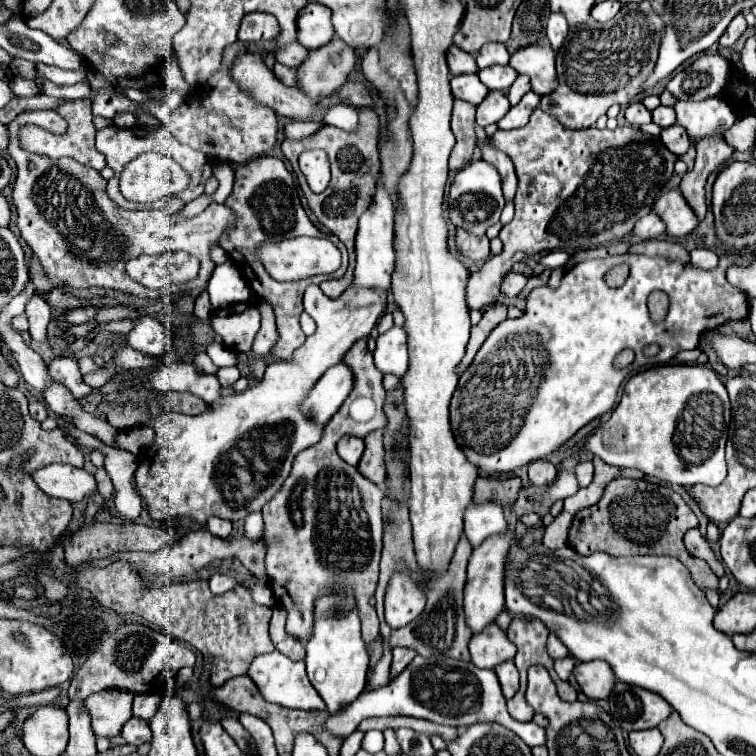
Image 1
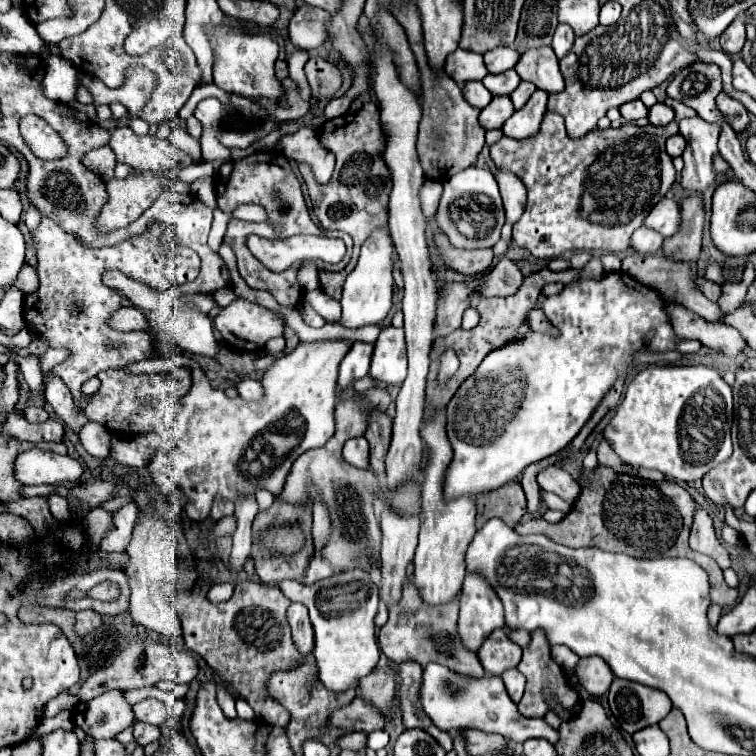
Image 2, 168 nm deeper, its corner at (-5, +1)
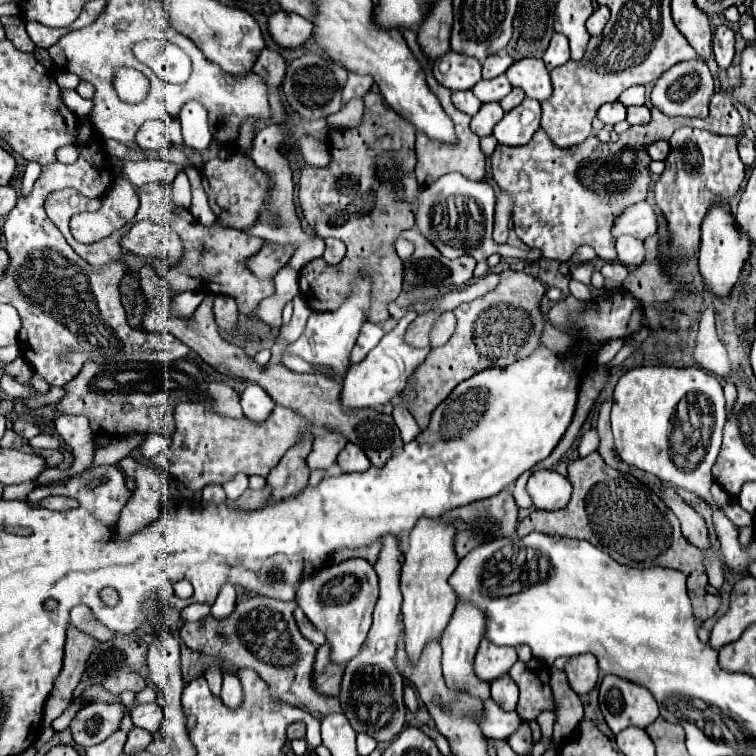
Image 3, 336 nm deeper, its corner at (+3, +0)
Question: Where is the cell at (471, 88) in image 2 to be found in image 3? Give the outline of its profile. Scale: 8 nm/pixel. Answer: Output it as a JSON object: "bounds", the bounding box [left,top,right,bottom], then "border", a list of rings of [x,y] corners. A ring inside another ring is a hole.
{"bounds":[452,90,482,116],"border":[[[464,90],[462,92],[452,92],[452,102],[460,112],[464,112],[468,116],[474,116],[482,106],[482,102],[472,94],[472,90],[468,90],[468,92],[464,92]]]}

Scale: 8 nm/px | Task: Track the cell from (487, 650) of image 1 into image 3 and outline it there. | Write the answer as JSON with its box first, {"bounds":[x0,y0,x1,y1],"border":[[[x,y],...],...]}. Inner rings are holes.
{"bounds":[474,640,518,682],"border":[[[482,640],[478,654],[476,654],[474,670],[480,680],[492,682],[500,676],[506,676],[516,660],[518,660],[518,656],[516,656],[514,648],[510,648],[510,646],[500,648],[500,646],[494,646],[492,642]]]}

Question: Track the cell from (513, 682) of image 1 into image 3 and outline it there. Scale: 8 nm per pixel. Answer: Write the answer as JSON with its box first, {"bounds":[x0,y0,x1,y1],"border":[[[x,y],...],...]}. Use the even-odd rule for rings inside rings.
{"bounds":[492,676,518,712],"border":[[[502,676],[492,682],[492,700],[506,712],[516,708],[518,702],[518,686],[510,676]]]}

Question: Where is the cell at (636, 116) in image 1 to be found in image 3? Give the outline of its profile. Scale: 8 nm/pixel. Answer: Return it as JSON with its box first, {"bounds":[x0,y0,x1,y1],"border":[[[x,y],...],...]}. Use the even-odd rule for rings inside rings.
{"bounds":[596,102,626,126],"border":[[[620,102],[604,104],[604,106],[598,110],[596,118],[598,118],[598,120],[602,120],[604,124],[614,126],[614,124],[618,124],[618,122],[622,122],[622,120],[626,118],[626,106],[624,106],[624,104],[620,104]]]}

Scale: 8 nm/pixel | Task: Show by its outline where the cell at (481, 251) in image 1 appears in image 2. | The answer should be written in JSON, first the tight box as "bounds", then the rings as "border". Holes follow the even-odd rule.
{"bounds":[434,233,494,275],"border":[[[436,233],[434,243],[436,243],[444,263],[464,275],[480,275],[480,273],[488,271],[488,267],[492,265],[492,259],[494,259],[492,249],[472,249],[472,251],[458,249],[448,241],[448,237],[444,233]]]}

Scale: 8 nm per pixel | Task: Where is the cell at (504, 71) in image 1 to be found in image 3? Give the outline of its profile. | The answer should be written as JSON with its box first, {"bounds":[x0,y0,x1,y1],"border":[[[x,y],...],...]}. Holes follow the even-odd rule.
{"bounds":[472,74,512,104],"border":[[[504,74],[498,76],[498,78],[494,78],[494,80],[480,80],[480,82],[472,88],[474,96],[476,96],[482,104],[486,104],[486,102],[500,102],[504,96],[510,94],[510,90],[512,90],[512,86],[510,86],[510,82],[506,80]]]}

